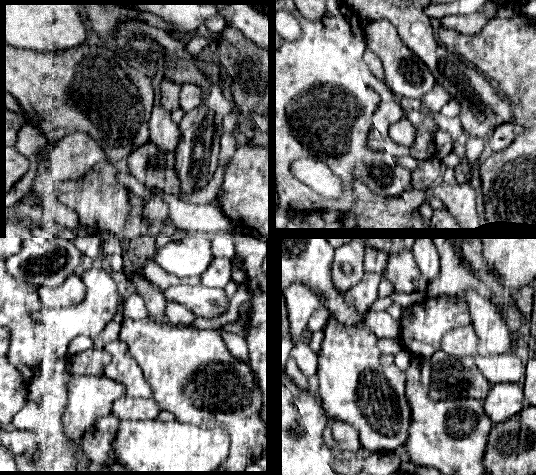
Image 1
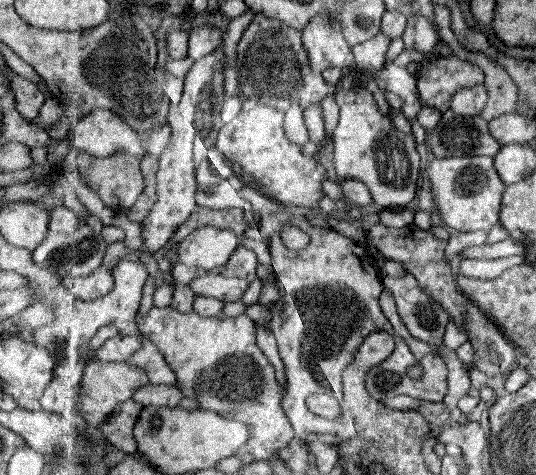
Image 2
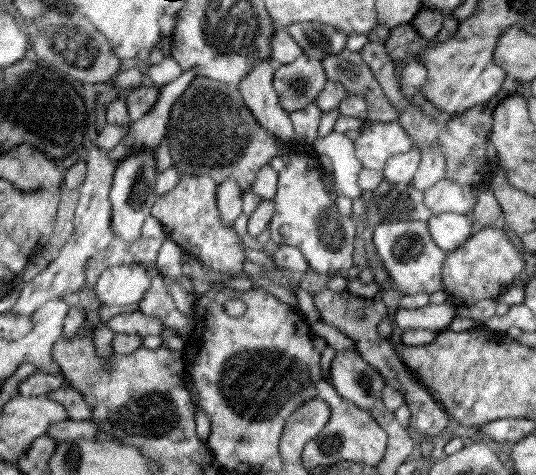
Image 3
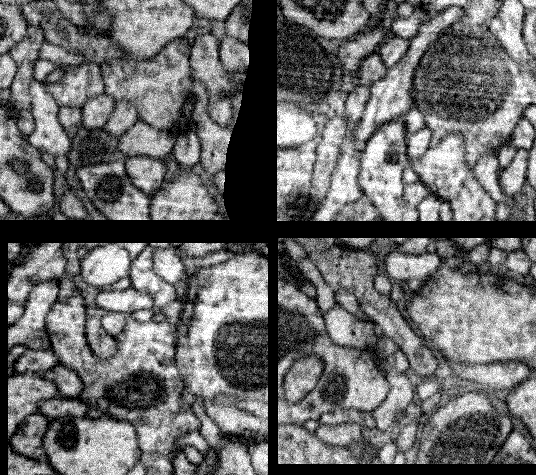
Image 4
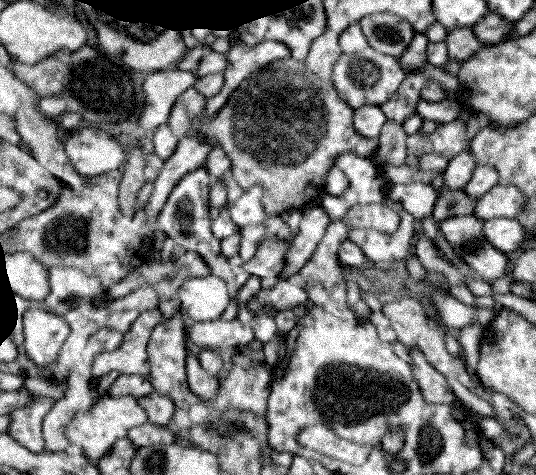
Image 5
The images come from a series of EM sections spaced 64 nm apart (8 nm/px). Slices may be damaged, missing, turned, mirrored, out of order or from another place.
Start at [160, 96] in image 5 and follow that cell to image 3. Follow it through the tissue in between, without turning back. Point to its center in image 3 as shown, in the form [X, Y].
[126, 81]

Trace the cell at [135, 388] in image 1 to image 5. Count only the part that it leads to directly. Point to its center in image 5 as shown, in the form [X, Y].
[160, 409]

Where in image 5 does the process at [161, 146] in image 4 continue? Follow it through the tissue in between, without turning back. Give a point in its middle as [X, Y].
[503, 202]

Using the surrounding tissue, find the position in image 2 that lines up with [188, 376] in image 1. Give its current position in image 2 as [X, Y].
[214, 366]

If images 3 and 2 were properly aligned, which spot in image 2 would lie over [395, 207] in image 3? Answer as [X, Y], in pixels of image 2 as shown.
[457, 140]

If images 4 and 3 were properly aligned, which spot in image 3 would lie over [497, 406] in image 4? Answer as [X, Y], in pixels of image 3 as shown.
[497, 461]

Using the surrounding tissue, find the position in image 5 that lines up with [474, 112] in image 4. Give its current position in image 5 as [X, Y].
[285, 155]

